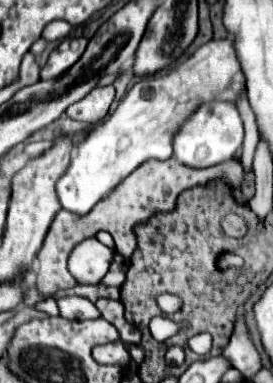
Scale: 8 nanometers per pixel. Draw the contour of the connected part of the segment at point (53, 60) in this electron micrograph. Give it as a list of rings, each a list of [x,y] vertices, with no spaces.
[[[79,36],[79,38],[65,38],[49,56],[47,64],[43,66],[41,70],[41,78],[43,80],[49,80],[49,78],[57,78],[61,76],[67,68],[71,68],[79,58],[81,54],[85,52],[87,48],[87,38]]]

